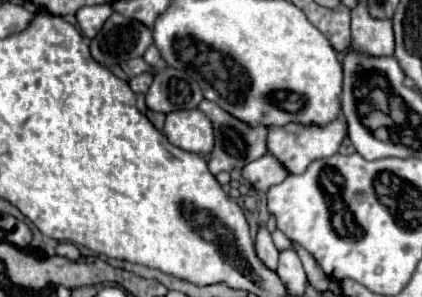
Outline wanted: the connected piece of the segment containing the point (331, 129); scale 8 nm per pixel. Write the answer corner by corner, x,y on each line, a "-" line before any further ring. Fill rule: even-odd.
339,117
327,127
303,127
303,125
285,125
285,127
271,127
269,139
267,139
267,151
289,171
289,173
303,173
307,165
315,159
323,159
329,155
335,155
341,141
345,137
345,121

